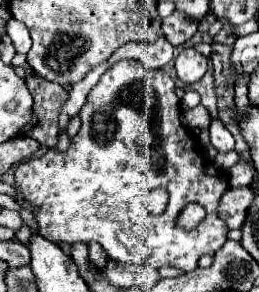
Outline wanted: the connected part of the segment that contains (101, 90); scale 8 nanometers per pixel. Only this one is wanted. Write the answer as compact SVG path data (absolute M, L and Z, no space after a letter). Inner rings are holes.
M136 59L118 61L100 77L100 81L90 91L80 111L82 127L72 139L68 151L58 153L54 149L48 149L44 157L26 161L16 169L16 187L26 201L38 207L34 217L40 225L40 233L46 239L54 243L98 241L114 261L150 265L156 269L176 267L184 273L194 271L198 267L198 259L204 253L214 255L214 251L224 245L228 227L218 217L216 209L220 197L228 189L228 179L220 169L214 167L214 163L208 163L204 159L198 139L182 125L182 109L174 89L176 83L168 73L152 71ZM156 187L166 187L170 195L168 205L160 215L152 215L144 201L144 197ZM188 203L198 203L206 209L206 217L192 231L184 231L176 223L180 211Z

